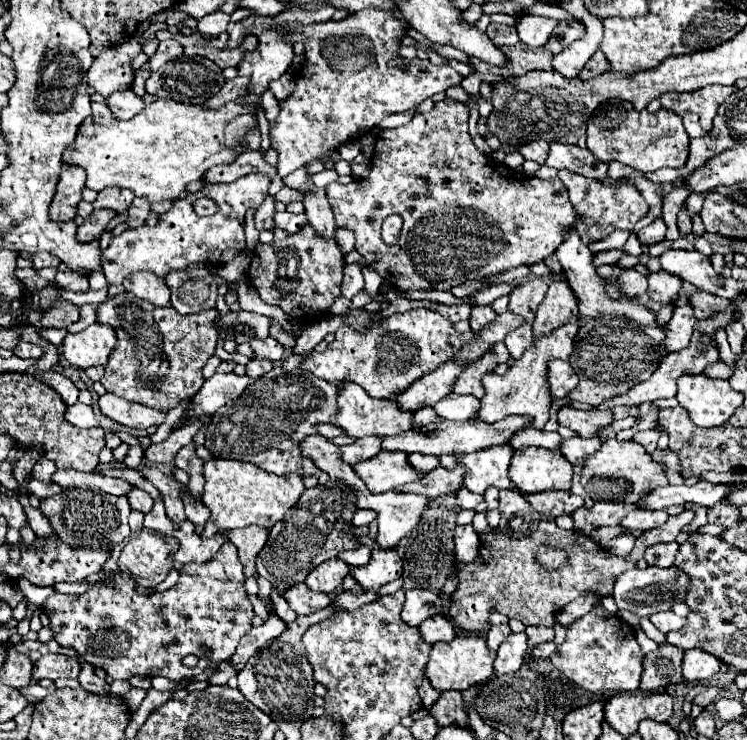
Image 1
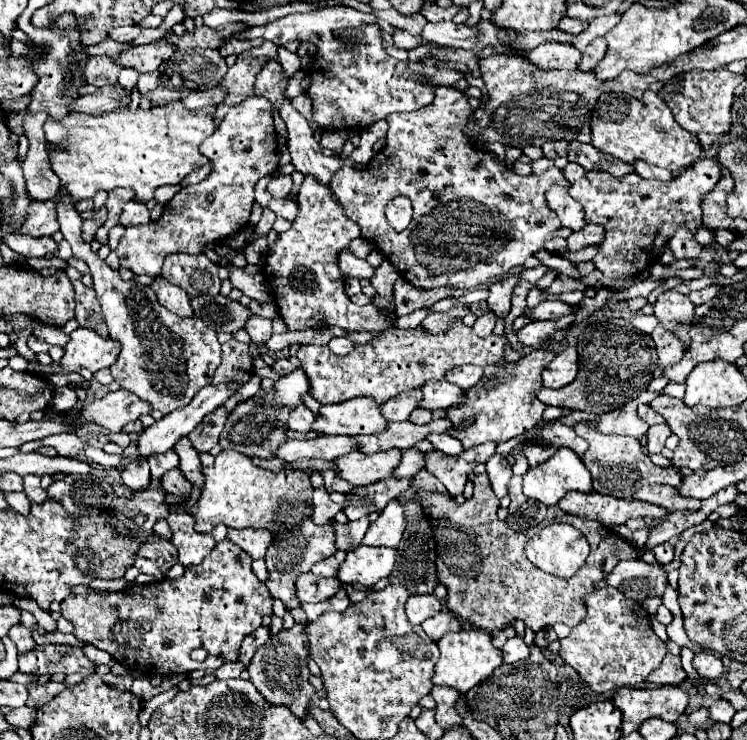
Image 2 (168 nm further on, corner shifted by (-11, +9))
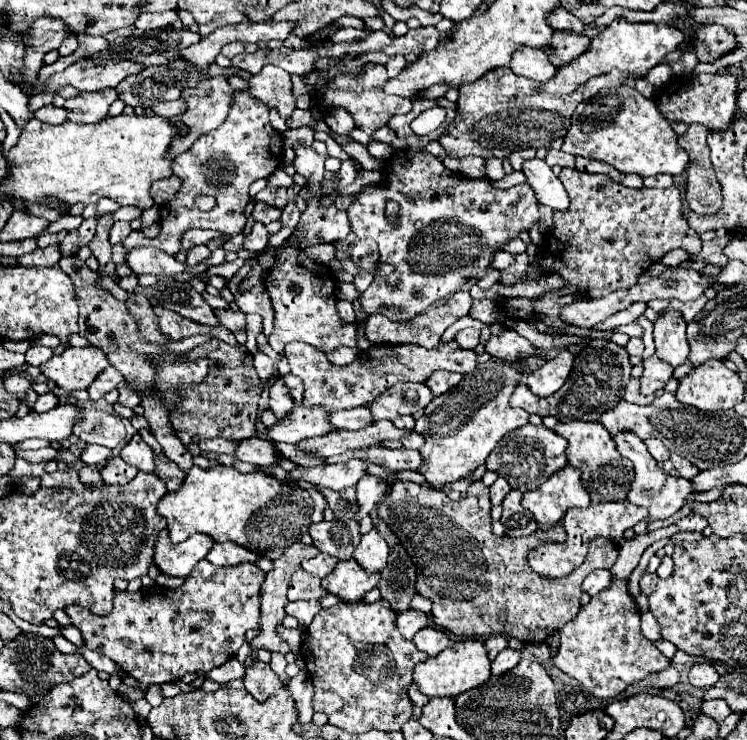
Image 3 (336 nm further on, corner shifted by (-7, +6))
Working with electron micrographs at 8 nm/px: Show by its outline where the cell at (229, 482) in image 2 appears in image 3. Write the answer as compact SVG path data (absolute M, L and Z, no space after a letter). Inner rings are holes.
M192 467L178 491L166 493L158 503L166 519L170 541L182 543L194 533L204 533L216 543L232 541L256 551L260 557L278 559L292 543L300 541L312 523L312 499L308 491L294 489L260 471L238 473L232 467Z

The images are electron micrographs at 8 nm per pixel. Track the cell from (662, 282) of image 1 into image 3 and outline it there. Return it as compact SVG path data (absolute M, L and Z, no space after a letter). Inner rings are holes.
M668 311L656 319L654 343L656 357L664 359L664 363L670 363L674 369L688 359L686 323L678 311Z

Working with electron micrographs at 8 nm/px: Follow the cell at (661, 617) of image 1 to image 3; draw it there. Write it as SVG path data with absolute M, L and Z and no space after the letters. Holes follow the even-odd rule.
M642 611L642 613L640 613L640 619L642 619L642 623L640 623L640 633L642 633L646 639L650 639L650 641L658 641L658 639L660 639L660 627L658 627L656 617L654 617L650 611Z

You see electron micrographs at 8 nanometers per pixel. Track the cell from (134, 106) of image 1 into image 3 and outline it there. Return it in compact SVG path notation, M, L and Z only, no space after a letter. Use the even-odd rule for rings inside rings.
M44 105L42 109L34 111L34 117L42 123L50 123L50 125L56 125L56 123L62 123L66 119L66 111L64 109L58 109L58 107L52 107L52 105Z

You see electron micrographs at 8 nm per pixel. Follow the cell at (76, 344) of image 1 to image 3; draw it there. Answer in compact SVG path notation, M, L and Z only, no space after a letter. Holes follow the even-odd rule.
M70 347L66 349L62 355L54 355L48 363L40 365L40 371L44 377L48 377L50 381L54 381L64 393L72 393L76 389L88 389L90 383L108 367L108 357L104 355L104 351L100 351L98 347Z

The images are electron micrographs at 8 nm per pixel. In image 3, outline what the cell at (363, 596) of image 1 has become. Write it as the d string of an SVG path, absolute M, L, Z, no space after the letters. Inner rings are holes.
M296 601L296 603L286 603L286 615L298 619L298 625L304 629L308 623L312 623L314 615L320 611L318 601Z

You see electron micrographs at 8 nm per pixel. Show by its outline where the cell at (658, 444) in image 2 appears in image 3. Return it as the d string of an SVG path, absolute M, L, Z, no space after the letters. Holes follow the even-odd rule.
M646 439L644 443L646 443L648 453L650 453L656 461L666 461L666 459L670 459L670 451L662 445L660 439Z

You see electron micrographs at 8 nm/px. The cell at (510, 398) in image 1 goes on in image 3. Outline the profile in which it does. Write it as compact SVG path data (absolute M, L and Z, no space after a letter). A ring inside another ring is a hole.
M490 359L466 373L452 391L434 397L432 403L428 403L424 415L416 421L414 431L424 437L424 445L418 449L424 467L420 467L418 473L432 489L442 491L448 483L468 479L476 467L484 465L490 451L508 431L528 423L528 413L524 409L512 409L508 403L514 387L522 379L520 365Z

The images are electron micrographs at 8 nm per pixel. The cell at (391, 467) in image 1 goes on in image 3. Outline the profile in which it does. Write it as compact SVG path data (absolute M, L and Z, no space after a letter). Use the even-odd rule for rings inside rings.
M350 459L346 463L322 463L316 467L296 467L286 475L286 483L310 483L332 491L344 491L354 487L364 475L366 461Z

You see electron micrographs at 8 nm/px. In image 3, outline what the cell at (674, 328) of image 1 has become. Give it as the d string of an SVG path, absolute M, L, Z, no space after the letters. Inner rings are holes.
M656 355L650 359L644 359L644 373L640 377L640 393L652 395L658 389L666 385L666 381L672 377L672 367L664 361L660 361Z

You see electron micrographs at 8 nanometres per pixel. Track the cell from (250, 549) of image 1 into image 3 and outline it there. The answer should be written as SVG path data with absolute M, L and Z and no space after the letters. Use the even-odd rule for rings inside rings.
M216 543L210 553L206 555L206 559L212 563L212 565L218 565L218 567L228 567L228 565L240 565L240 563L256 563L260 557L236 543Z

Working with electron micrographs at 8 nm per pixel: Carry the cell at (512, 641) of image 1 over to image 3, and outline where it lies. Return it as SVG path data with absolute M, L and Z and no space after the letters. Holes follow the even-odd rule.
M506 647L506 649L502 649L502 651L496 655L496 659L492 661L492 675L504 675L504 673L508 673L512 667L516 667L518 663L520 663L520 653L514 651L514 649L510 649L510 647Z

